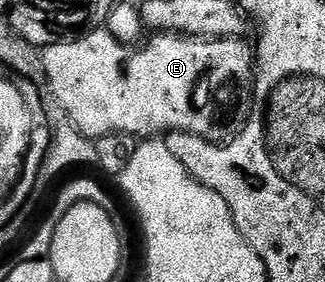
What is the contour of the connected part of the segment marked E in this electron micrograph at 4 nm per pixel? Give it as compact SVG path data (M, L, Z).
M94 30L76 40L48 45L41 52L41 61L47 70L48 91L61 107L58 109L90 138L113 132L138 138L189 132L204 140L224 141L219 92L223 86L250 79L255 68L254 49L241 38L207 40L176 34L153 34L148 38L149 45L141 48L120 44L111 33Z

